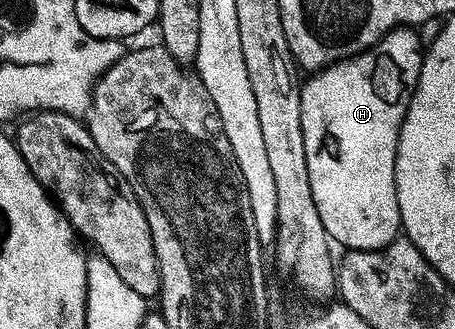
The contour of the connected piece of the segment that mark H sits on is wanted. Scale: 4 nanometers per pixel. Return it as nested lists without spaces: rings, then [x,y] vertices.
[[[399,28],[387,34],[372,52],[359,54],[357,58],[347,58],[344,62],[338,62],[327,70],[321,71],[310,83],[302,86],[302,115],[304,116],[304,152],[308,162],[308,180],[312,184],[312,200],[316,200],[316,212],[320,212],[320,220],[324,224],[326,233],[335,243],[347,246],[347,251],[356,250],[383,250],[394,242],[399,241],[403,233],[402,217],[400,216],[400,204],[396,192],[396,180],[394,169],[396,168],[396,156],[398,155],[398,137],[402,131],[402,125],[406,119],[406,113],[410,102],[414,98],[414,92],[418,88],[420,72],[422,71],[422,59],[424,57],[424,42],[417,38],[415,31],[410,28]]]

